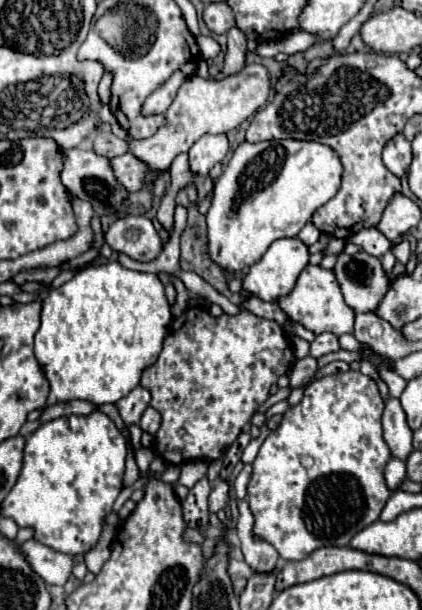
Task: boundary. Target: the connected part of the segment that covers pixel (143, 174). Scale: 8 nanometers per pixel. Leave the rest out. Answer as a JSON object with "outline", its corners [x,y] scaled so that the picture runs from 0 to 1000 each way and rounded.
{"outline":[[[299,249],[289,256],[275,256],[261,262],[270,269],[270,289],[280,289],[280,298],[303,315],[327,315],[365,302],[379,289],[389,289],[389,279],[360,279],[346,266],[327,262],[313,249]]]}

